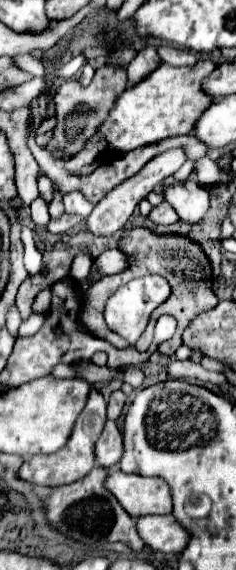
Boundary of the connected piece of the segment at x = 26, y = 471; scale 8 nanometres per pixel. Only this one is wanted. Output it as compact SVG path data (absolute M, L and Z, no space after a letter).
M92 388L90 396L86 400L86 406L82 410L82 414L78 416L74 430L66 442L66 446L62 446L62 450L48 454L48 456L38 456L38 458L30 458L28 462L24 460L22 468L20 468L20 478L30 482L30 484L38 484L38 486L64 486L64 484L72 484L80 478L84 478L92 468L94 468L94 442L98 440L98 434L102 432L102 426L106 422L106 412L104 412L104 398L102 394Z

